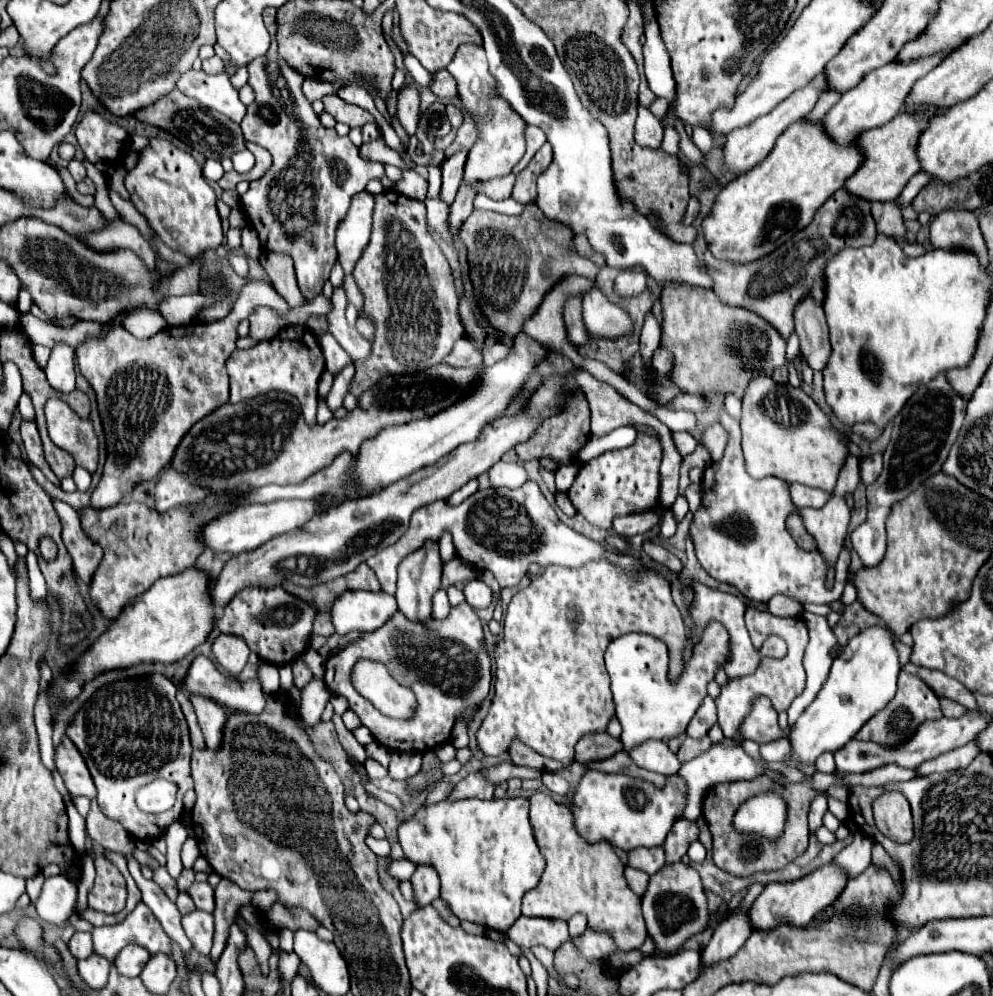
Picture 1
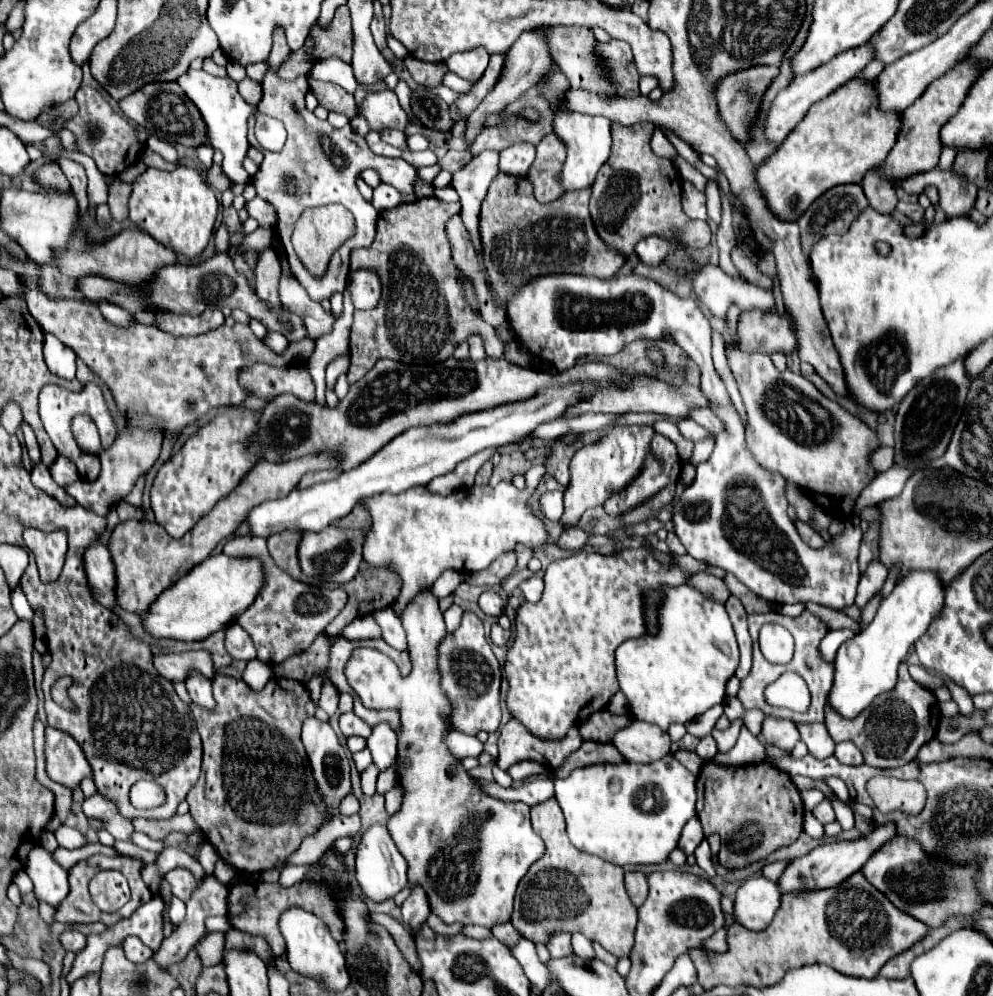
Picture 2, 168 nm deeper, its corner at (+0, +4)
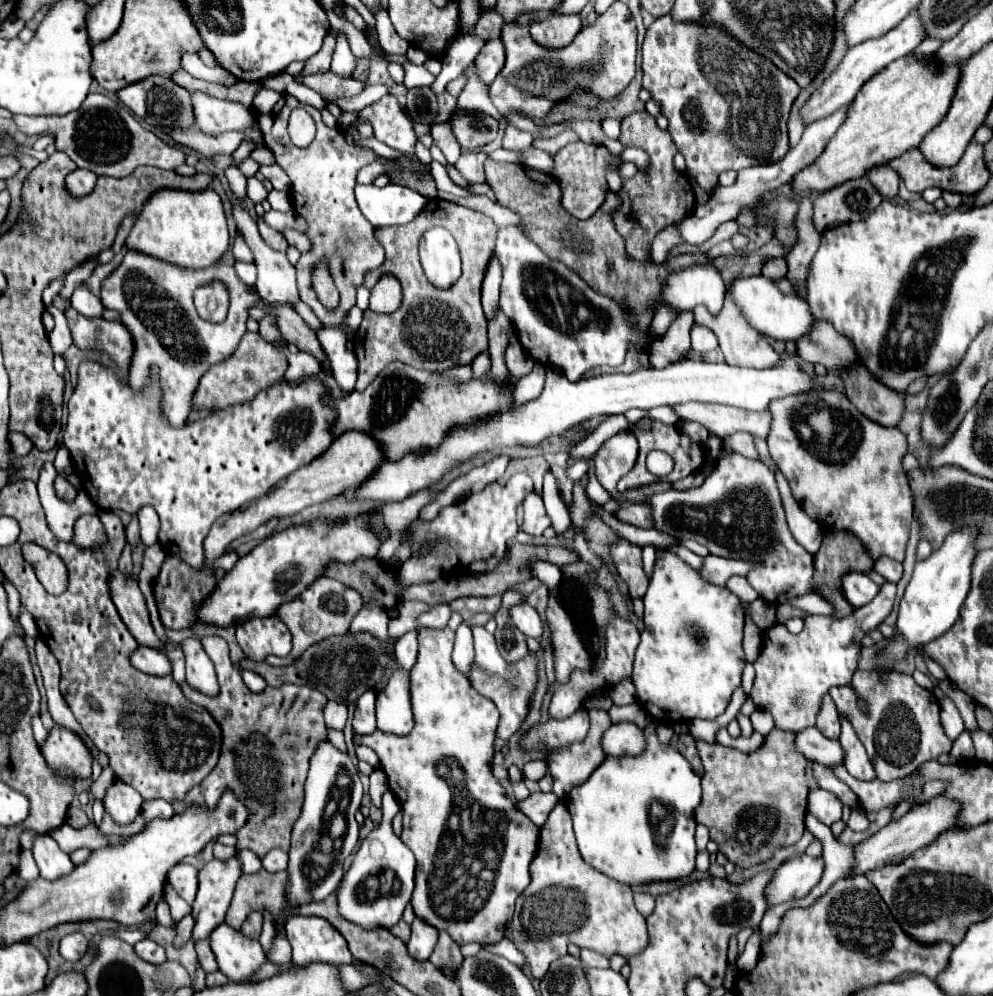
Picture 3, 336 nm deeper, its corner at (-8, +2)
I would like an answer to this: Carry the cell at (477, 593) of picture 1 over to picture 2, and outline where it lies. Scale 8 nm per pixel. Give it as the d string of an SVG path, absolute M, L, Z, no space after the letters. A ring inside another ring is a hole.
M484 591L480 595L480 601L478 601L480 609L486 613L486 615L492 615L492 617L500 617L504 613L504 601L500 599L498 593L494 591Z

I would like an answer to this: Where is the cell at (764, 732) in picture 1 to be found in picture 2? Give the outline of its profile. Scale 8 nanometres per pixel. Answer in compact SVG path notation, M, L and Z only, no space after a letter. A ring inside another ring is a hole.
M766 717L764 725L762 725L762 735L766 737L768 743L772 743L784 751L792 751L794 745L800 741L796 723L784 721L784 719L772 719L772 717Z

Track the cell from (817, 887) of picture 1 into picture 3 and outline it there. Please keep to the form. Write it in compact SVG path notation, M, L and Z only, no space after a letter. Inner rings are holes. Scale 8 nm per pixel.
M936 797L924 805L912 807L900 821L890 821L876 835L864 839L862 843L858 843L854 847L852 869L846 877L852 879L858 875L864 875L866 871L904 861L906 857L910 857L910 853L914 853L914 849L920 849L922 845L930 845L930 841L934 841L934 837L938 837L938 833L952 829L956 823L956 813L958 813L958 803L944 801L944 797Z

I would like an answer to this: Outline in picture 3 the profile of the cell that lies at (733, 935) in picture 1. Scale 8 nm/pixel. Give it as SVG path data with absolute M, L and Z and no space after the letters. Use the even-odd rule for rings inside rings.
M800 855L782 863L774 871L764 891L768 909L786 901L796 901L806 897L810 889L820 881L822 871L824 871L824 861L812 859L808 855Z

